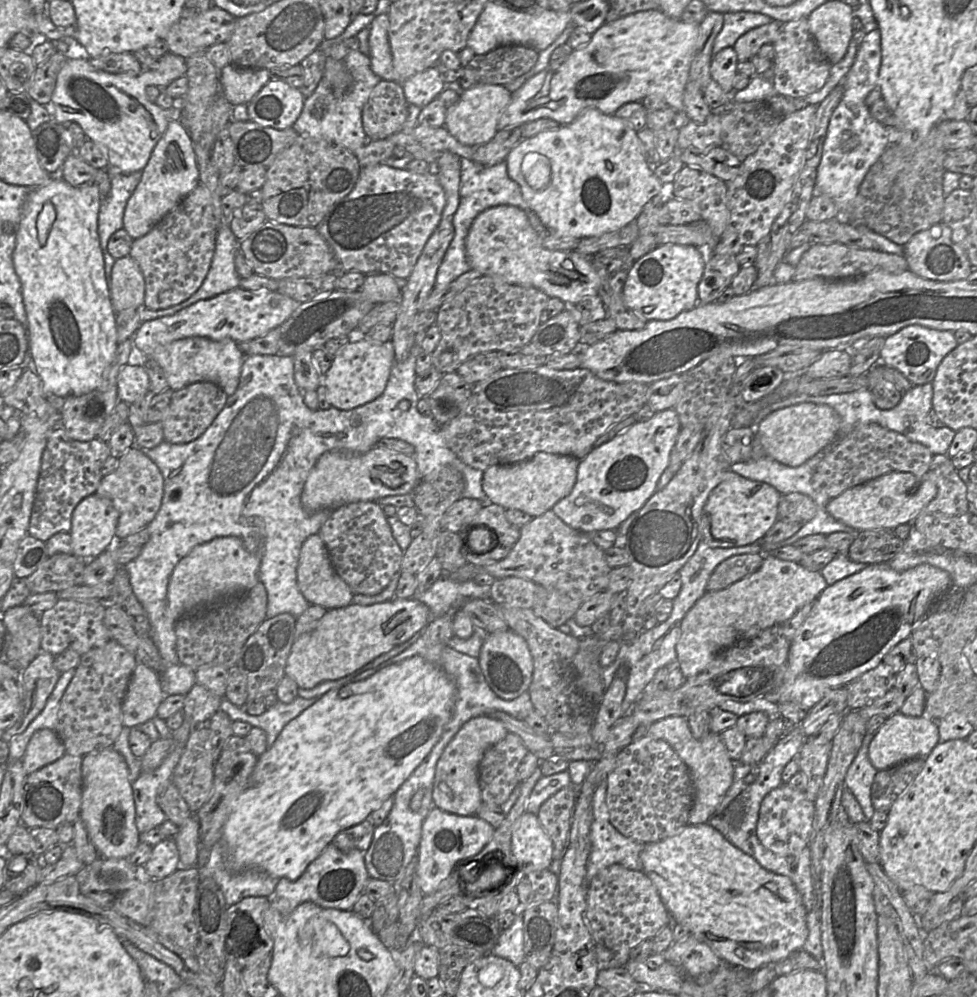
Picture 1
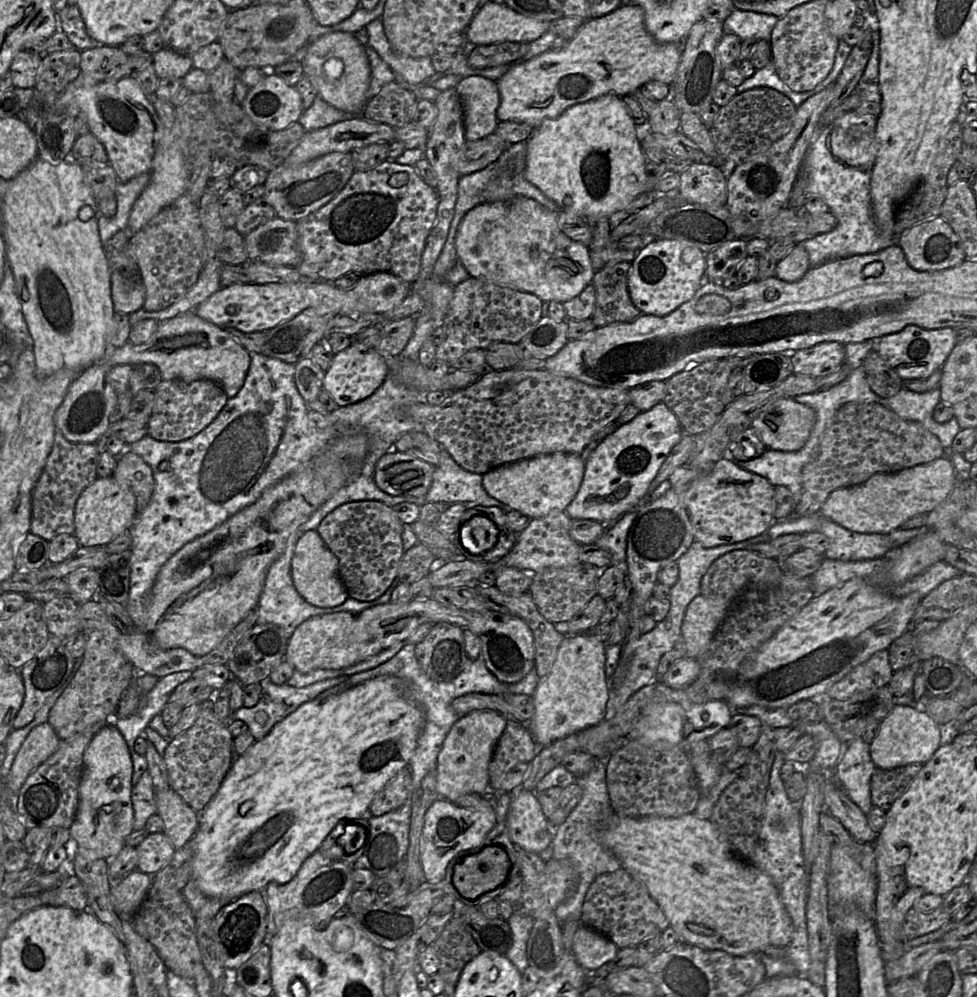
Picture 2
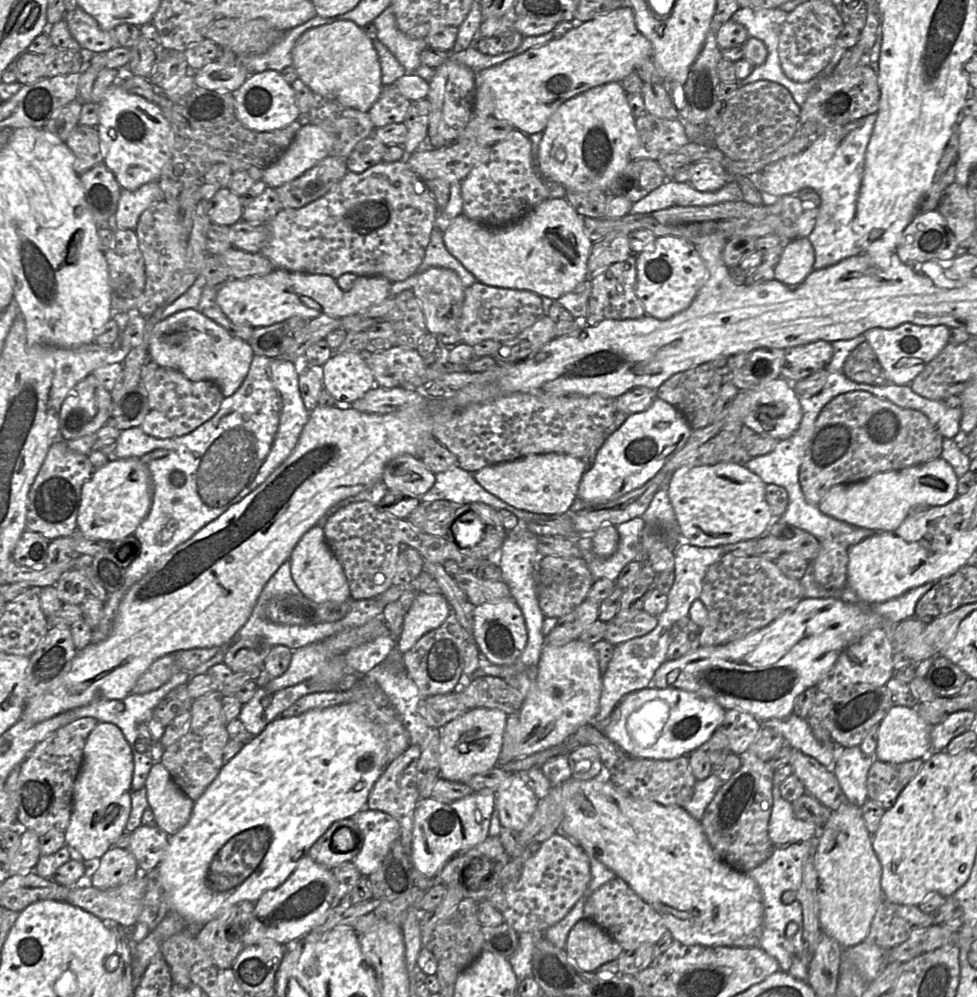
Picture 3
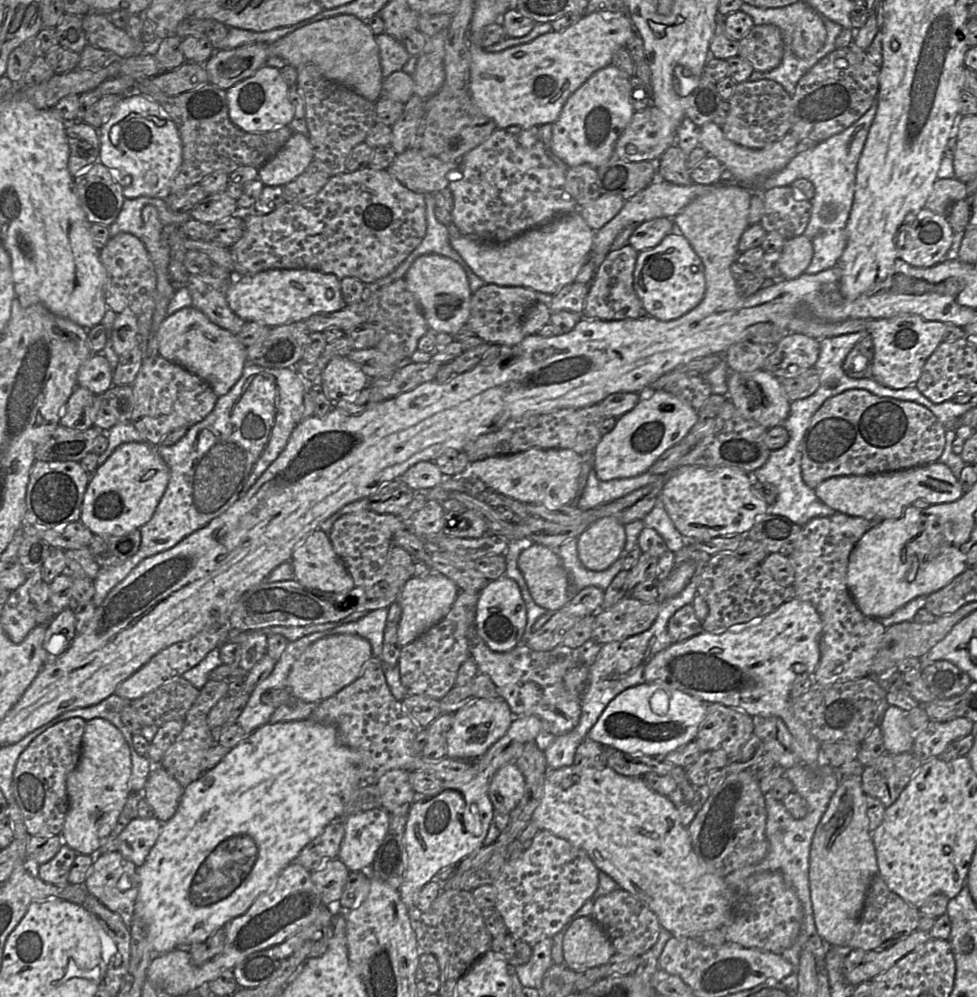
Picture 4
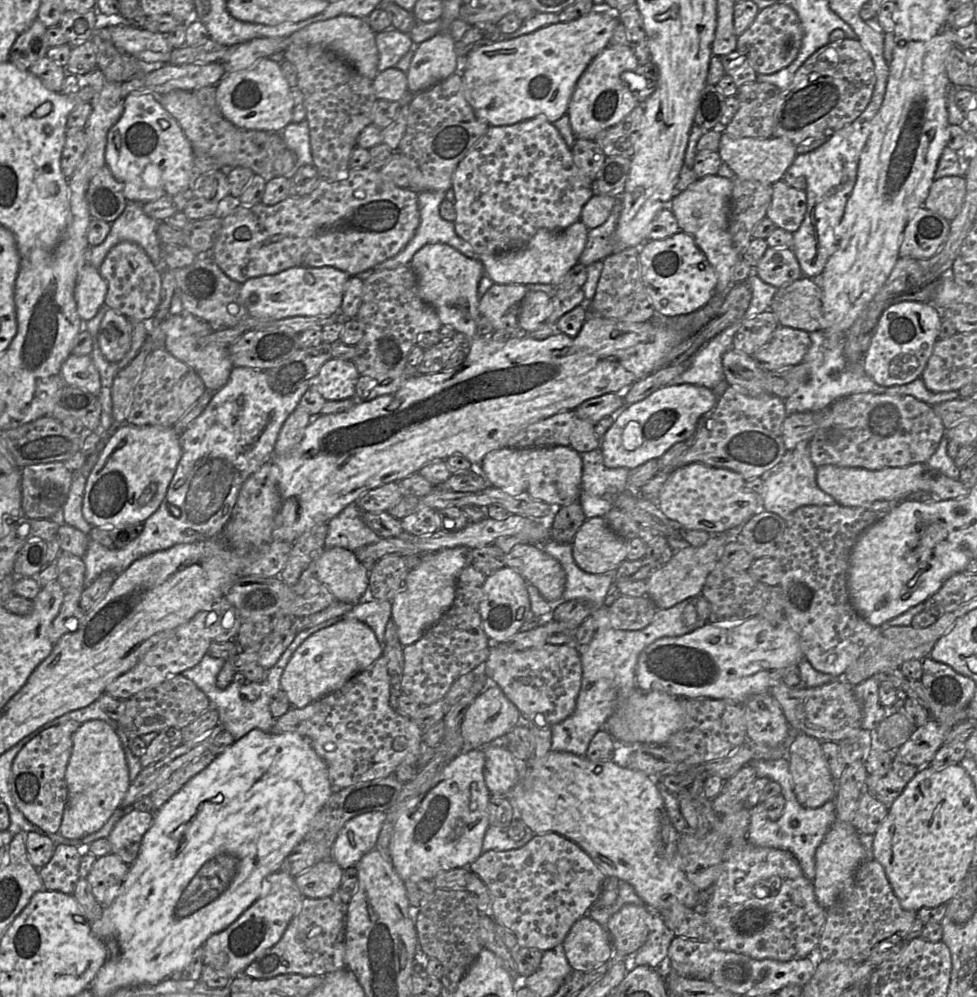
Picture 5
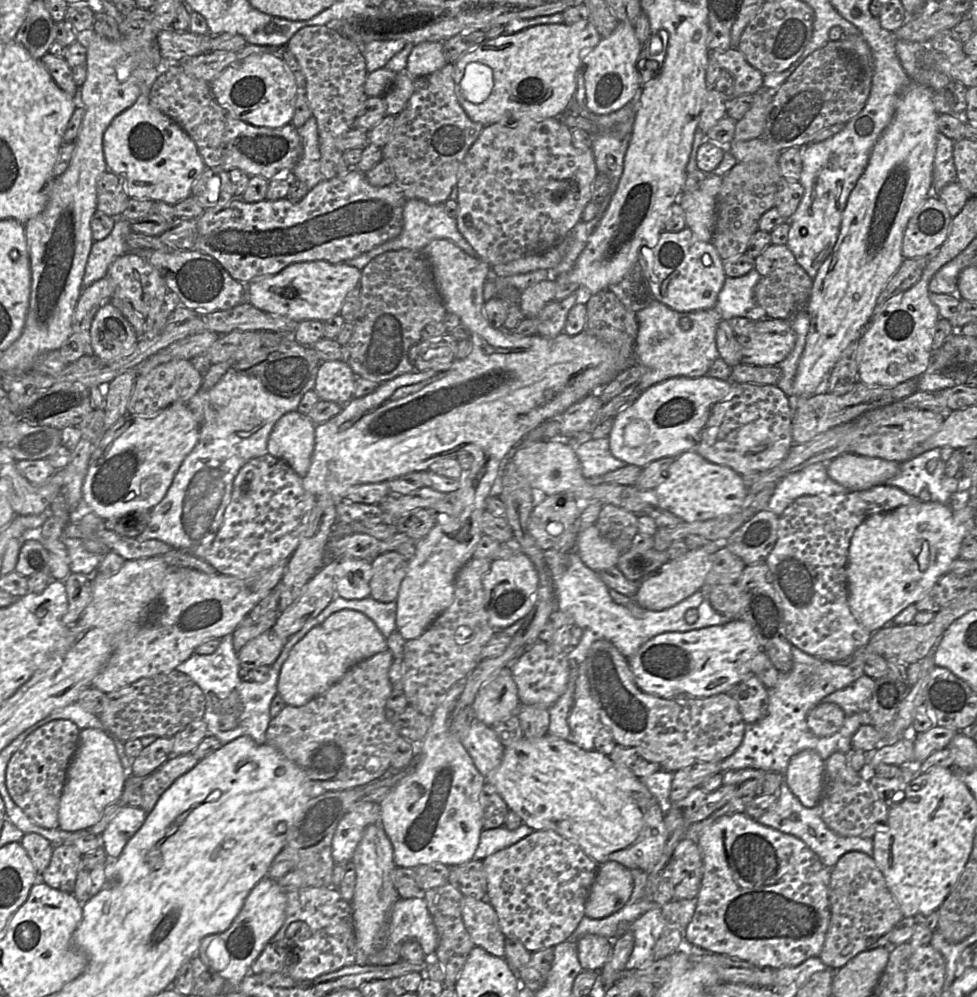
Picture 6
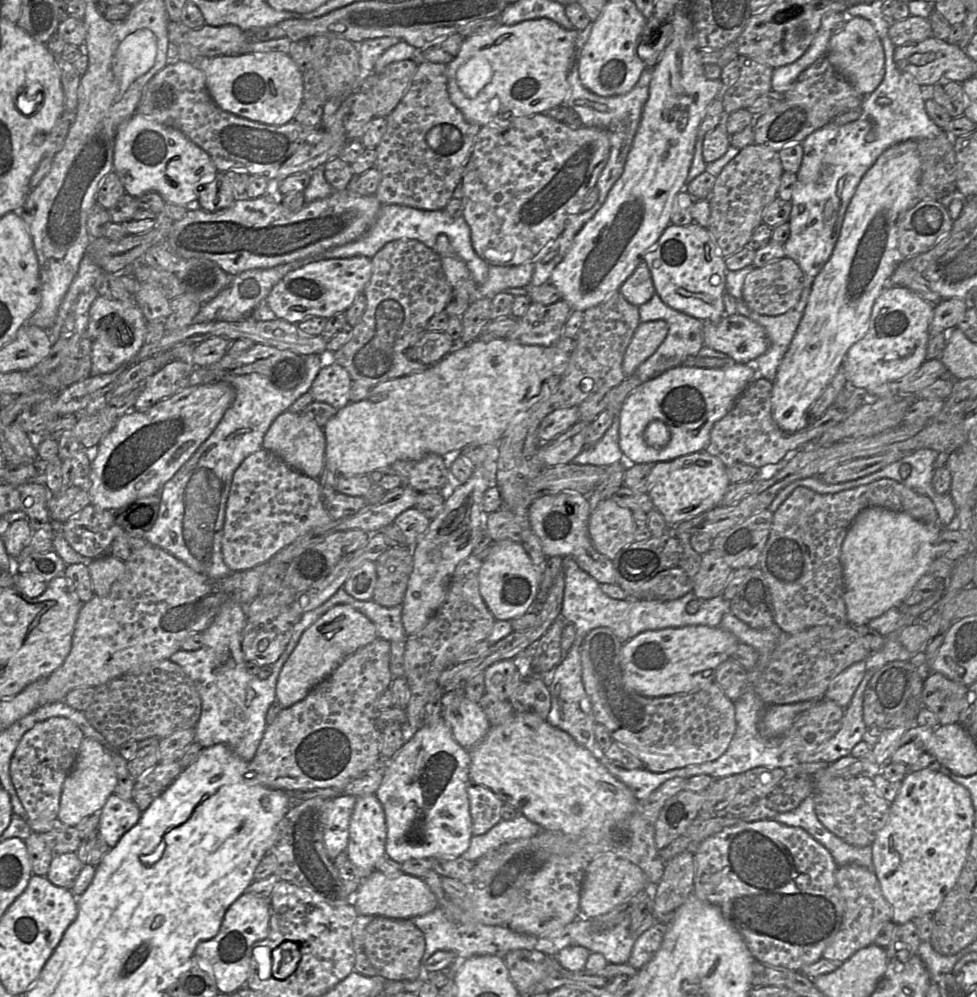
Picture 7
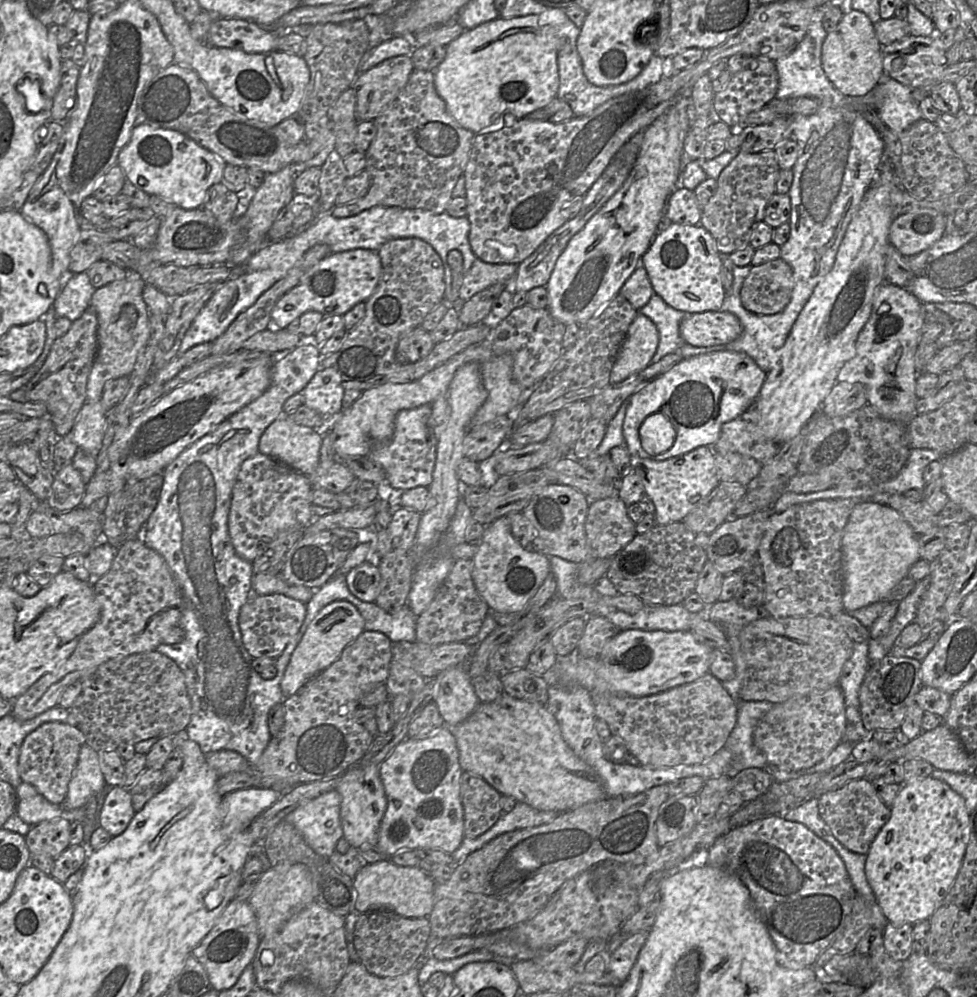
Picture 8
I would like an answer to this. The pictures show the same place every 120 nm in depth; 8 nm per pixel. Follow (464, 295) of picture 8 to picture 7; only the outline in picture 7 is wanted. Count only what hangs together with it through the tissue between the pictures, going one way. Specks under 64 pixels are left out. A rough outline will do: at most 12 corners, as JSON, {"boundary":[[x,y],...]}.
{"boundary":[[533,262],[489,265],[478,297],[492,299],[506,289],[530,284]]}

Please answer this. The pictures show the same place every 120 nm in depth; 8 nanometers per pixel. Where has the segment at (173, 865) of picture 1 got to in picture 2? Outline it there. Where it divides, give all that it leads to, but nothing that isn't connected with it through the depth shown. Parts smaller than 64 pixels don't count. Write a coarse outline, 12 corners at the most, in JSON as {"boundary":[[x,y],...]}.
{"boundary":[[162,832],[136,846],[137,869],[153,876],[172,859],[175,848]]}

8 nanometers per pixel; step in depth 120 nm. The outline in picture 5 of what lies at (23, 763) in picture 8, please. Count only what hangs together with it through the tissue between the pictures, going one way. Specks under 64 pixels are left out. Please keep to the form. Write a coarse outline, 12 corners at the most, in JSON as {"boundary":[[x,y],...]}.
{"boundary":[[68,720],[24,745],[10,791],[25,818],[59,832],[68,798]]}

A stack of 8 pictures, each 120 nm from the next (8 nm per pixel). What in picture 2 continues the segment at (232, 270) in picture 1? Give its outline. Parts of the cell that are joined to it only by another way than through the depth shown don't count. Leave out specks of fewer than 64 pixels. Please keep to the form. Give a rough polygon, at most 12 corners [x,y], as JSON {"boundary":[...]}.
{"boundary":[[214,258],[178,301],[160,311],[141,308],[131,326],[144,319],[163,322],[187,311],[222,288],[224,263]]}

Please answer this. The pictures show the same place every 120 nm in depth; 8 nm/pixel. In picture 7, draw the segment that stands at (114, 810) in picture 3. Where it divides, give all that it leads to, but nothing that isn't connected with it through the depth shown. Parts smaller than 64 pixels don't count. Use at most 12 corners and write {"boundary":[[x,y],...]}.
{"boundary":[[84,737],[58,819],[99,813],[116,784],[112,753]]}

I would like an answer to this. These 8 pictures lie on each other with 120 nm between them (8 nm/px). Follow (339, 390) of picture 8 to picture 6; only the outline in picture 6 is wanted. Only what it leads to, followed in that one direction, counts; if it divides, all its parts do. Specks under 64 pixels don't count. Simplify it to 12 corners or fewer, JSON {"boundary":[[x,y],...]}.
{"boundary":[[322,361],[314,390],[320,400],[345,405],[355,373],[344,361]]}

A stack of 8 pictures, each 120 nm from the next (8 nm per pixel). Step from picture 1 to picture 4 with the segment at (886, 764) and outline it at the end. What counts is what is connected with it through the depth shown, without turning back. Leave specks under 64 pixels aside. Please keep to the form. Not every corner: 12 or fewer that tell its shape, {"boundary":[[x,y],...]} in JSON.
{"boundary":[[888,706],[879,722],[886,753],[911,752],[906,711]]}

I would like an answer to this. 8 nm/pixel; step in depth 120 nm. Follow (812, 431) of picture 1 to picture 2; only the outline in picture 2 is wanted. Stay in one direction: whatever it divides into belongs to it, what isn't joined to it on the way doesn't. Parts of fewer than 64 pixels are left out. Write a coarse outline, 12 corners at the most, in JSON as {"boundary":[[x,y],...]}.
{"boundary":[[793,398],[767,403],[751,427],[767,449],[805,445],[812,408]]}

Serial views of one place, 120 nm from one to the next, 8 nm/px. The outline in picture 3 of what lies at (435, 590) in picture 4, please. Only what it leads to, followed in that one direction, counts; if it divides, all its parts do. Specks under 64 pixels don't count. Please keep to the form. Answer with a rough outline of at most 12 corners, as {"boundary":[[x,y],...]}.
{"boundary":[[417,593],[403,619],[404,654],[442,625],[451,607],[442,594]]}

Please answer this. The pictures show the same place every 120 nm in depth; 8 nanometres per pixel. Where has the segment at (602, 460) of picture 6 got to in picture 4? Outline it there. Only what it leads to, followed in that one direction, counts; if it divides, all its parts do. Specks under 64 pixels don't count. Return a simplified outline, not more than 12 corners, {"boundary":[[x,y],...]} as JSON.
{"boundary":[[592,468],[576,506],[587,511],[665,475],[601,481]]}

